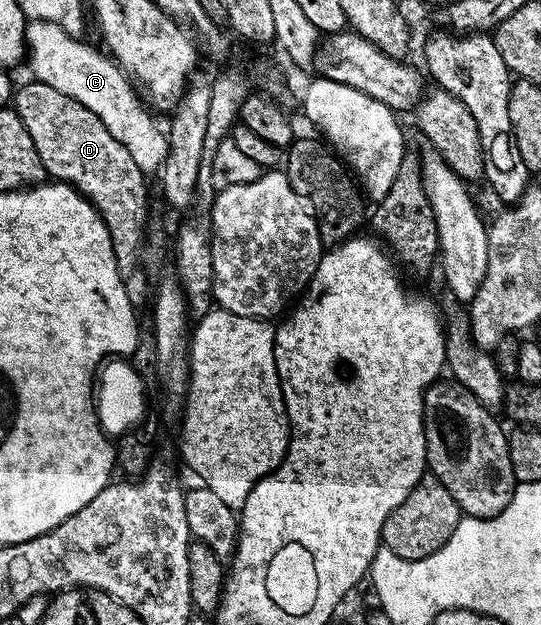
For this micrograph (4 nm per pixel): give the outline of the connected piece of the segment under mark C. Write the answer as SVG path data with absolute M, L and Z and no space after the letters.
M32 19L27 25L25 41L29 49L29 60L31 56L31 72L35 75L32 77L38 83L53 86L53 90L61 90L61 94L85 106L85 110L91 110L101 120L105 130L109 130L109 134L113 134L113 138L117 138L117 142L121 142L121 146L133 154L133 162L137 162L142 172L158 173L163 167L163 161L167 159L169 140L164 129L162 132L151 121L152 113L140 97L140 101L135 97L136 89L127 73L110 55L104 54L98 47L90 48L83 42L82 39L65 34L61 26L48 20Z

